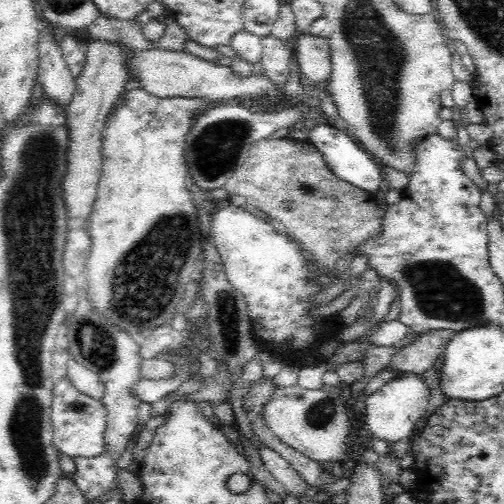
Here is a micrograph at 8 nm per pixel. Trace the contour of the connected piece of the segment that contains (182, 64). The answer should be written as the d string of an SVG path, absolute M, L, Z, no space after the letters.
M152 49L136 51L129 60L127 69L130 78L136 78L139 88L157 97L203 98L210 103L220 100L230 100L243 94L268 94L279 90L275 84L262 72L252 72L250 76L236 76L230 66L220 65L201 59L184 51Z

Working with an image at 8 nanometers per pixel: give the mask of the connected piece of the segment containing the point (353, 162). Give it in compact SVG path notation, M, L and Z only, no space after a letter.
M326 123L317 125L308 132L308 140L323 154L326 164L340 180L372 194L380 190L380 184L385 177L380 163L360 148L343 127Z

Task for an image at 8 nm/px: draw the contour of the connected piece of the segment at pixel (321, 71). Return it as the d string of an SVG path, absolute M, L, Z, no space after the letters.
M318 35L297 36L294 42L299 72L314 82L322 82L331 77L333 64L331 50L326 38Z

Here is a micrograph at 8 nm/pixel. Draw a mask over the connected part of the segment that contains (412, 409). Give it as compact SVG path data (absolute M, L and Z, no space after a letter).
M405 372L401 376L388 381L376 392L369 394L365 400L365 407L359 417L364 421L366 430L372 434L372 439L396 443L414 436L415 424L420 418L428 415L426 408L430 402L430 388L420 375Z

